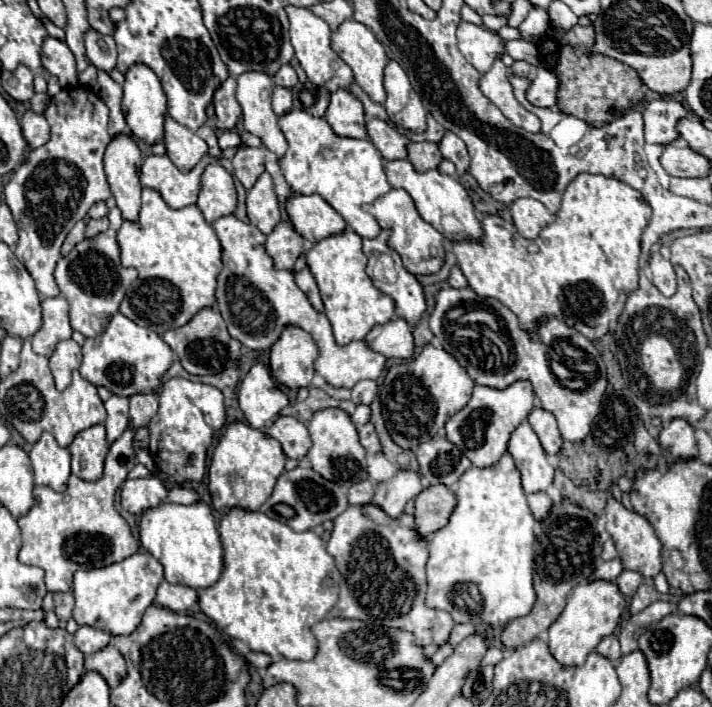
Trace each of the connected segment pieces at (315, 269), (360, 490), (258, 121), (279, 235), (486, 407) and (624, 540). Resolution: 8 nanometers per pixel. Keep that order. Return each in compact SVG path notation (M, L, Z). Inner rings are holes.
M352 229L318 241L306 253L306 259L310 271L318 281L324 301L324 313L332 323L334 339L338 345L344 347L352 341L360 341L372 331L374 325L388 323L394 317L394 301L386 293L378 291L364 271L366 255L362 253L362 239Z
M362 481L362 483L352 485L348 491L350 505L368 505L374 497L374 489L376 489L376 485L372 481Z
M260 71L242 73L238 77L238 103L242 107L244 129L258 135L266 149L274 151L278 159L284 157L288 143L278 127L278 117L272 111L270 95L274 91L274 81L270 75Z
M280 221L272 233L266 235L266 253L274 259L278 269L294 267L294 261L300 257L304 249L304 239L296 233L292 223Z
M516 381L502 391L474 385L474 393L468 405L446 423L446 437L462 451L464 457L470 459L474 467L496 467L500 457L508 449L508 439L512 431L528 419L534 407L538 407L538 399L528 381Z
M610 497L606 505L606 529L612 535L612 541L618 549L624 569L638 571L644 577L644 581L652 581L662 571L662 557L660 557L662 543L654 535L654 529L650 529L650 523L644 517L638 517L636 511L628 511L614 497Z

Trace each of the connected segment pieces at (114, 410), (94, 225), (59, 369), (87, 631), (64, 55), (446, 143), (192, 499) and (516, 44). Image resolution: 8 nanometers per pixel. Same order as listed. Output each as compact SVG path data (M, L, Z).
M112 395L104 405L106 405L106 411L108 411L108 417L106 417L106 423L104 423L106 425L106 437L108 437L108 443L114 443L130 423L128 399Z
M102 217L102 219L90 219L90 221L86 223L86 237L90 239L90 237L94 237L94 235L106 231L106 229L108 229L108 217Z
M72 339L60 341L56 351L50 357L50 369L52 369L52 375L56 379L58 391L64 391L70 385L72 371L78 369L80 363L82 363L82 351L80 351L78 343Z
M80 627L76 633L74 633L74 643L78 645L78 649L84 653L84 655L92 655L100 649L104 649L108 643L110 643L110 635L100 631L100 629L94 629L94 627Z
M48 37L42 45L42 69L46 69L52 77L58 79L62 89L70 89L78 85L78 71L76 71L76 59L66 43Z
M446 131L444 139L440 141L440 153L442 153L442 157L450 159L456 165L458 177L462 177L462 175L468 173L468 169L470 169L470 155L466 151L464 141L458 135Z
M174 487L168 493L168 501L170 503L182 503L182 505L192 505L200 501L200 495L194 489L186 489L186 487Z
M516 39L516 41L508 41L504 47L512 59L524 59L524 61L530 61L532 65L538 65L538 49L534 43Z

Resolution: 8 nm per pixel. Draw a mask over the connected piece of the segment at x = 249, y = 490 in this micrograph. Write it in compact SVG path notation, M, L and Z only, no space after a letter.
M244 423L228 425L214 449L208 471L208 487L216 511L228 513L232 507L258 511L260 505L272 495L276 479L284 471L284 461L286 455L276 439L268 439L260 429L252 429Z

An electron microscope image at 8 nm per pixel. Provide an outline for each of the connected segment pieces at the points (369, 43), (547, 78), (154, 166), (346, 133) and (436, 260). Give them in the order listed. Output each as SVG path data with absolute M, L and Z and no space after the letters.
M348 19L338 27L338 31L332 33L332 49L354 71L356 83L370 95L370 99L374 103L382 105L386 101L386 91L384 91L382 83L384 83L384 67L388 63L388 57L386 57L386 51L382 47L382 43L378 43L378 39L374 37L374 33L366 25L358 23L354 19Z
M538 67L530 87L526 89L526 99L536 107L556 107L556 93L558 93L558 77L550 73L546 67Z
M150 155L144 159L140 181L144 187L156 189L172 209L182 209L196 203L206 165L208 161L202 159L190 173L182 173L168 157Z
M338 89L336 93L332 93L324 119L330 123L332 131L340 137L366 139L362 103L346 89Z
M390 189L386 195L378 197L378 201L374 201L374 205L370 207L370 213L376 217L376 221L382 229L392 231L388 245L390 245L390 249L394 249L400 255L402 265L408 273L412 273L412 275L432 275L432 273L438 273L442 269L444 259L446 259L444 237L442 237L442 233L438 233L430 223L426 223L418 215L416 205L414 205L412 197L408 195L408 191Z

